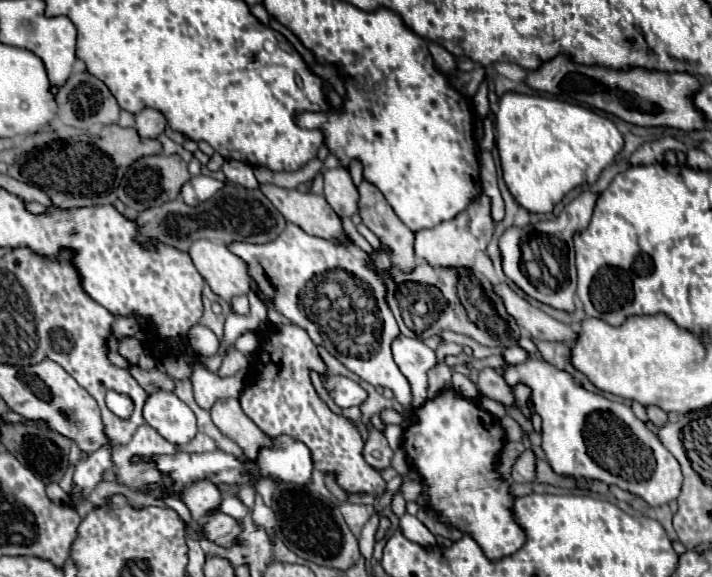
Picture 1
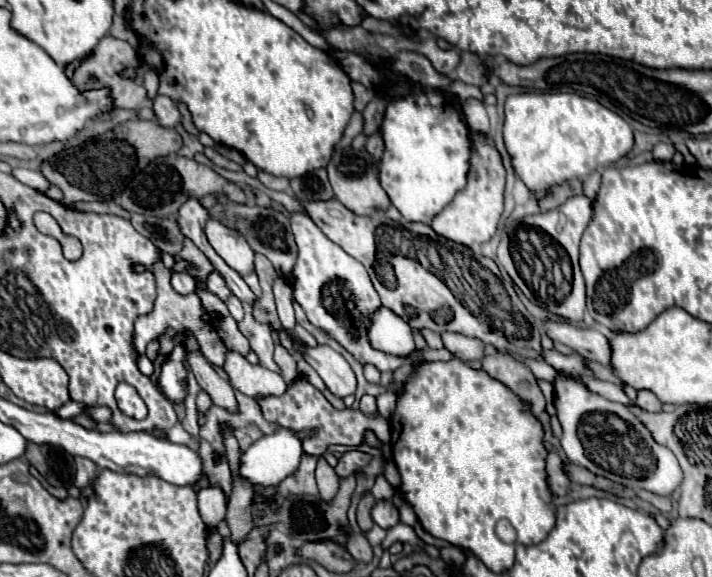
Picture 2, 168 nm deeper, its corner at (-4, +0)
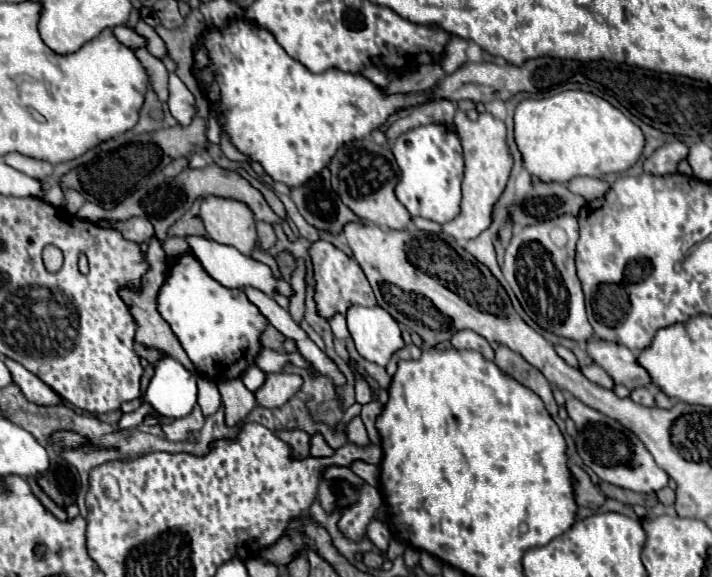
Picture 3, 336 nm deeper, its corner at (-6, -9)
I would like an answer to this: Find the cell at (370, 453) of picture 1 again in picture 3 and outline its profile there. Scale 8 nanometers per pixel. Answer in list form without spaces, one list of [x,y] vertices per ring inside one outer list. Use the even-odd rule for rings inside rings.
[[[358,377],[358,381],[356,381],[356,401],[358,401],[360,405],[366,405],[366,403],[374,401],[374,395],[372,395],[370,387],[368,387],[360,377]]]

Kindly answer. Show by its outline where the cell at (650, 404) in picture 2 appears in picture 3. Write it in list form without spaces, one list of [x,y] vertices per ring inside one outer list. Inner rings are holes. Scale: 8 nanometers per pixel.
[[[638,387],[638,389],[634,389],[632,395],[630,395],[630,399],[632,399],[634,403],[638,403],[638,405],[644,405],[644,407],[654,407],[654,405],[656,405],[656,403],[654,403],[654,395],[652,395],[652,391],[646,389],[646,387]]]

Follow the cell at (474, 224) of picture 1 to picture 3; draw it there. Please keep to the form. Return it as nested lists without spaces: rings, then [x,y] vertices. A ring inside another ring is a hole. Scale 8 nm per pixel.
[[[458,109],[454,115],[452,129],[456,131],[456,135],[462,141],[466,169],[464,169],[464,181],[462,181],[460,213],[456,219],[444,223],[442,231],[452,235],[458,241],[470,241],[470,239],[476,239],[482,231],[486,231],[490,227],[492,215],[494,215],[494,205],[506,187],[506,181],[508,181],[508,175],[512,169],[512,157],[510,157],[508,145],[506,145],[504,123],[494,119],[488,113],[482,113],[476,121],[470,121],[466,117],[466,113]]]

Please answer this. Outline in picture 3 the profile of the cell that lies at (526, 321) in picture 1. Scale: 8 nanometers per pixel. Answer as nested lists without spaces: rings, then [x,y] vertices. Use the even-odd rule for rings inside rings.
[[[588,341],[586,351],[590,359],[614,379],[614,383],[622,383],[628,389],[652,385],[648,373],[636,363],[636,355],[624,345],[610,341]]]

